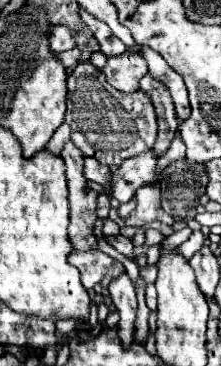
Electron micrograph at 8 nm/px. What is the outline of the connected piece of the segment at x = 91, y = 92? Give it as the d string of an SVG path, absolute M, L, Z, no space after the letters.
M90 62L78 64L68 76L66 102L66 124L72 128L72 142L82 150L84 156L92 156L106 166L120 166L126 158L148 152L156 142L158 124L150 98L144 92L118 92L106 84L102 72Z

